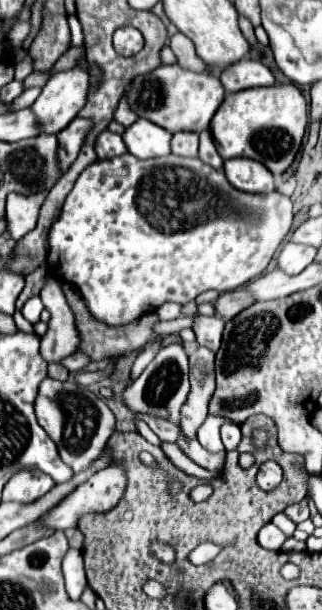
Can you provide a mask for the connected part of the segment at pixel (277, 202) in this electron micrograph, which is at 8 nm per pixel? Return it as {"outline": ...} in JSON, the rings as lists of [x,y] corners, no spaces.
{"outline":[[[121,154],[121,156],[109,158],[109,160],[97,160],[97,162],[89,164],[77,178],[73,190],[67,194],[61,216],[57,218],[57,222],[53,224],[51,234],[49,234],[49,270],[55,278],[59,278],[59,280],[63,278],[65,282],[75,284],[81,290],[81,294],[87,302],[87,308],[91,310],[91,314],[97,320],[101,320],[109,326],[123,326],[123,324],[137,320],[141,314],[157,310],[165,302],[187,304],[205,290],[231,292],[231,290],[237,290],[239,286],[245,286],[249,280],[257,278],[267,268],[275,250],[279,248],[279,244],[291,230],[291,222],[293,222],[293,204],[291,204],[289,196],[283,196],[277,190],[273,190],[271,194],[249,196],[247,192],[233,188],[221,170],[207,166],[199,158],[179,158],[175,154],[169,154],[163,158],[139,160],[131,154]]]}

